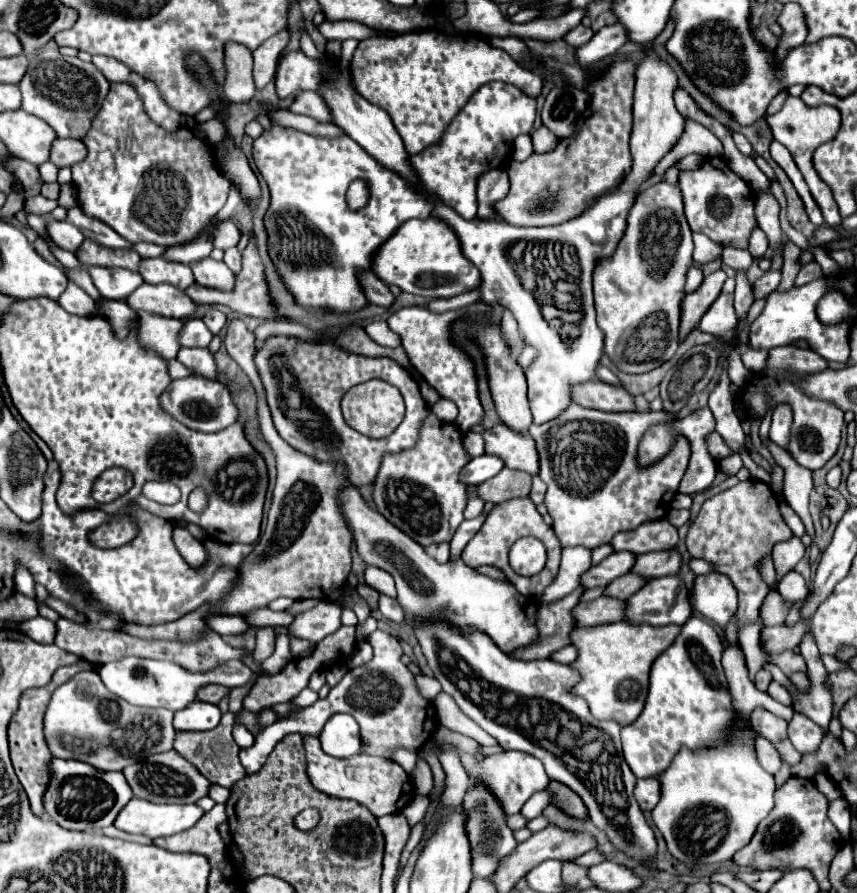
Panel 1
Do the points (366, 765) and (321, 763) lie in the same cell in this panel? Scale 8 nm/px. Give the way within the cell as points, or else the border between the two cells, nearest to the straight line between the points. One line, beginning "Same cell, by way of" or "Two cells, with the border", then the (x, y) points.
Same cell, by way of (341, 763), (335, 761)

